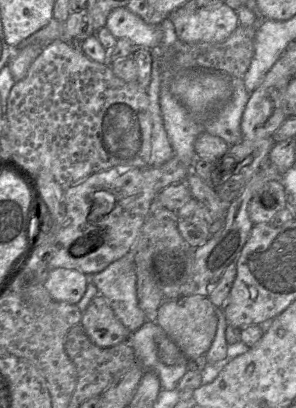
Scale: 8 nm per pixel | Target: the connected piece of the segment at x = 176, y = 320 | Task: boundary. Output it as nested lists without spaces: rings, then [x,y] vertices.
[[[198,294],[181,296],[173,300],[164,300],[156,312],[155,321],[187,359],[195,358],[207,353],[215,337],[216,308],[221,307],[215,307],[208,296]]]

